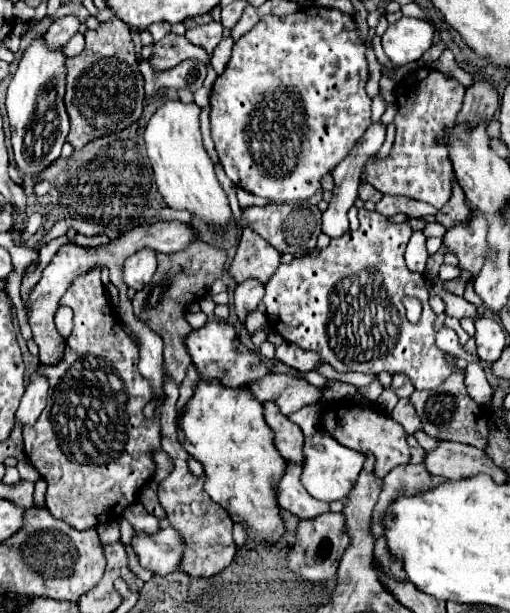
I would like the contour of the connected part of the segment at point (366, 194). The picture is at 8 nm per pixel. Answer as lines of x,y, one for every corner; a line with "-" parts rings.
362,181
360,189
358,189
358,197
362,201
372,201
372,203
378,203
382,199
382,193
380,191
374,191
366,181

